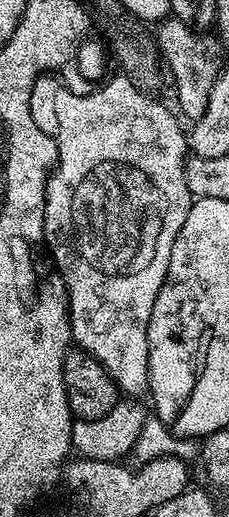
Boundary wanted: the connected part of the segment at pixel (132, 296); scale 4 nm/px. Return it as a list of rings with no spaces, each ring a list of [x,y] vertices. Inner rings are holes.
[[[118,75],[93,92],[71,92],[65,102],[57,102],[59,113],[53,122],[57,124],[55,145],[59,159],[47,177],[43,193],[43,243],[67,287],[72,341],[101,362],[124,397],[135,398],[131,396],[148,391],[149,318],[167,277],[173,242],[181,226],[185,226],[193,197],[189,186],[185,186],[189,140],[185,128],[175,121],[176,113],[143,94],[129,76]]]

